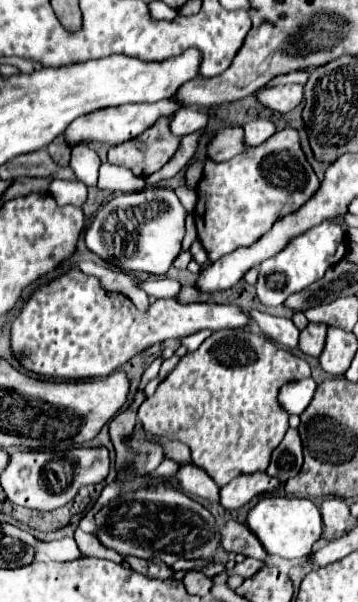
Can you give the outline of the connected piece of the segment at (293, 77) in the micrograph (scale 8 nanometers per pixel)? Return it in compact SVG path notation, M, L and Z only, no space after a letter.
M293 71L288 74L280 75L273 78L265 88L273 87L281 82L287 82L287 84L302 84L305 85L309 78L308 71Z

